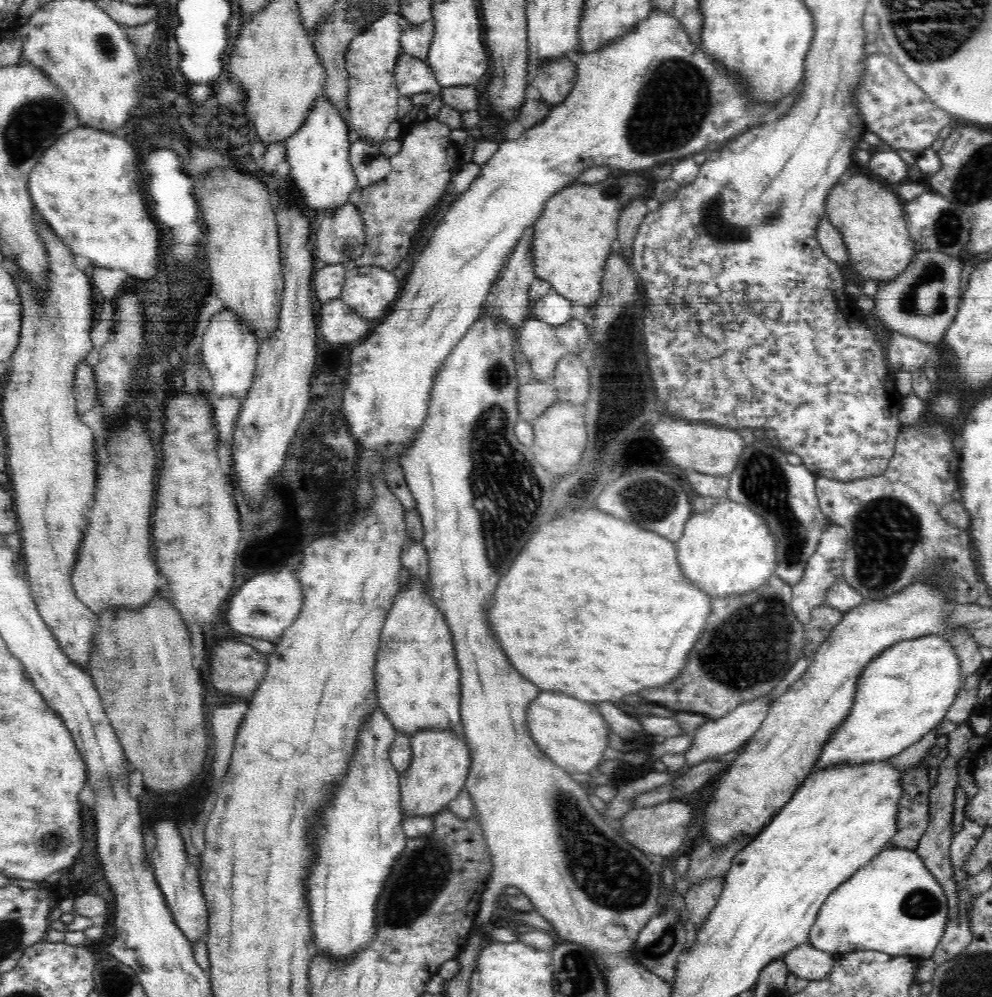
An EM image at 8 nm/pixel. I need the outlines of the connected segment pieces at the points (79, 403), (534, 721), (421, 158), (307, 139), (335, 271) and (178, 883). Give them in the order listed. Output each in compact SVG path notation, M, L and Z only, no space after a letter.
M85 360L76 366L73 392L79 416L91 411L99 401L92 367Z
M541 691L538 698L530 702L526 716L530 734L540 750L570 775L578 773L593 774L597 767L605 762L604 750L610 746L611 727L606 723L594 703L582 702L561 692Z
M434 116L428 117L425 121L417 121L405 127L400 138L402 146L398 153L389 158L392 165L392 172L378 180L376 184L370 184L362 188L362 201L357 209L362 215L365 224L365 244L362 256L355 260L357 266L382 267L392 272L398 268L402 260L408 258L408 252L412 248L414 236L418 234L426 214L442 202L442 197L449 194L452 189L452 177L454 166L458 166L459 146L450 139L451 129L444 122L437 121Z
M320 96L300 130L285 142L285 159L291 168L289 176L295 188L295 195L304 210L340 210L349 202L350 192L357 187L349 161L351 141L347 128L350 126L343 118L325 96Z
M328 264L323 268L316 268L313 276L313 290L320 304L328 304L341 296L344 286L346 268L340 264Z
M172 817L170 819L162 818L156 822L156 826L150 824L150 827L156 837L156 845L150 856L156 867L155 876L158 887L166 899L166 907L170 909L174 924L180 928L182 935L190 941L190 945L193 945L199 940L205 939L207 930L209 930L206 900L202 895L198 868L187 853L176 821Z

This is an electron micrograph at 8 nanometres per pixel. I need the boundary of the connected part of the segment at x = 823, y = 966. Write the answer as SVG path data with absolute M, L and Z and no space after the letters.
M808 943L799 945L783 956L790 973L809 981L826 978L837 957L829 952L818 951Z

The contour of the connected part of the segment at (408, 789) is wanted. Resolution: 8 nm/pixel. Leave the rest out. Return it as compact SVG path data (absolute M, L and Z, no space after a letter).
M424 729L411 734L412 762L400 773L400 802L403 815L432 816L440 813L465 788L470 770L470 752L462 731Z

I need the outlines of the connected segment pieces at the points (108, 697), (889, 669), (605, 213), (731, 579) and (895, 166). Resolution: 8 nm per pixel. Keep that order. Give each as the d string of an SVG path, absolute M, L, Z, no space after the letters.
M155 593L154 598L146 606L142 606L140 610L125 610L125 608L122 608L122 610L106 610L106 612L102 612L98 616L98 627L96 634L94 634L94 640L92 640L88 668L93 678L93 683L99 692L105 715L108 717L112 728L114 728L114 732L116 732L116 736L125 752L125 758L128 759L128 762L134 764L135 770L143 773L142 778L144 778L145 788L156 792L156 794L180 792L180 790L192 786L192 782L196 780L196 776L202 772L200 757L204 753L206 745L205 733L207 732L207 726L202 713L204 687L202 676L200 676L200 673L192 665L194 664L194 656L192 655L192 643L190 643L189 636L190 632L185 627L176 609L172 608L165 598L159 598L157 593Z
M924 635L920 638L902 640L890 648L886 648L880 656L872 658L868 667L860 674L856 684L854 704L850 714L840 724L840 728L832 734L828 744L824 746L818 762L814 764L812 773L840 763L871 763L884 761L890 756L896 756L908 746L922 740L932 728L942 722L948 708L956 700L962 690L962 672L960 657L952 643L944 636Z
M610 174L603 181L594 184L572 184L555 196L545 205L541 217L535 222L531 238L536 279L542 279L553 286L554 292L575 304L591 305L597 302L601 294L601 282L607 256L614 250L618 238L617 224L622 210L632 204L636 196L646 194L648 182L642 174Z
M726 498L706 512L688 518L682 538L675 542L678 563L686 579L710 596L748 592L766 584L776 570L776 537L759 514Z
M874 150L869 162L868 170L889 183L902 184L908 181L908 164L904 163L903 157L894 150Z

